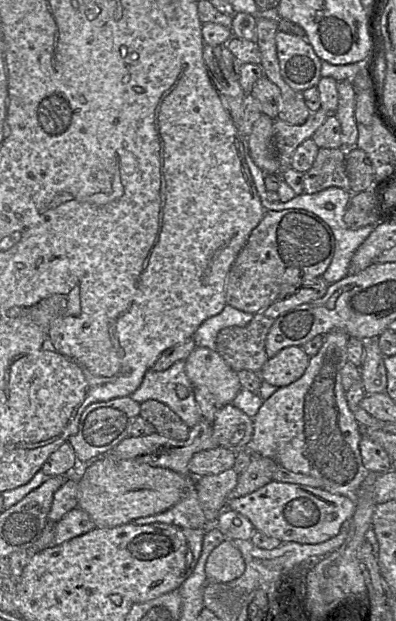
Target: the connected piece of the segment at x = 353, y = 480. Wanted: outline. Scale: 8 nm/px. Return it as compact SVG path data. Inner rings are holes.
M339 330L323 335L323 344L317 354L310 357L304 374L288 386L280 387L263 401L253 417L253 436L248 449L253 454L273 459L279 466L295 473L306 474L320 481L321 488L335 495L357 498L358 491L368 475L360 454L362 429L348 406L342 385L342 369L347 363L349 336Z

